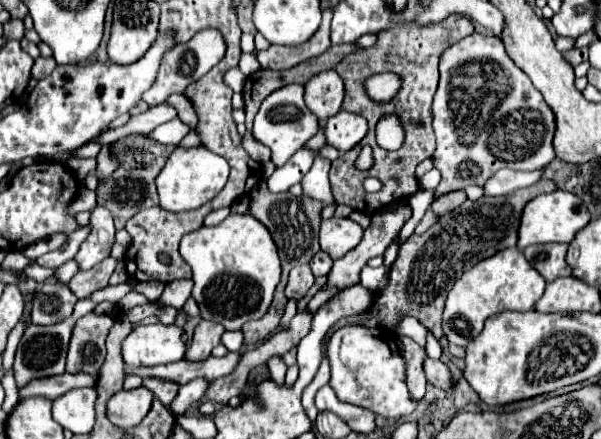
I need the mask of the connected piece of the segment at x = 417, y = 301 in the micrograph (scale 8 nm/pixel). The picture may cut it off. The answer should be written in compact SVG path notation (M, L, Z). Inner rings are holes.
M539 180L537 184L515 190L507 196L495 196L495 198L483 196L475 202L465 200L465 204L461 204L461 208L455 208L453 212L447 212L445 216L441 216L429 228L429 232L425 232L421 236L413 234L399 248L397 260L391 264L391 270L389 270L389 284L387 284L385 292L377 292L377 296L373 298L373 308L369 308L369 312L365 312L361 316L341 318L339 324L333 324L329 328L323 342L327 342L337 328L359 326L361 320L369 320L369 318L377 318L379 326L395 330L397 322L405 316L415 316L439 340L443 336L441 314L443 314L443 306L445 306L445 296L451 290L453 282L463 272L473 268L479 260L485 260L485 258L497 254L499 250L515 246L523 206L531 198L535 198L543 192L553 192L553 190L557 190L557 186L551 180Z

